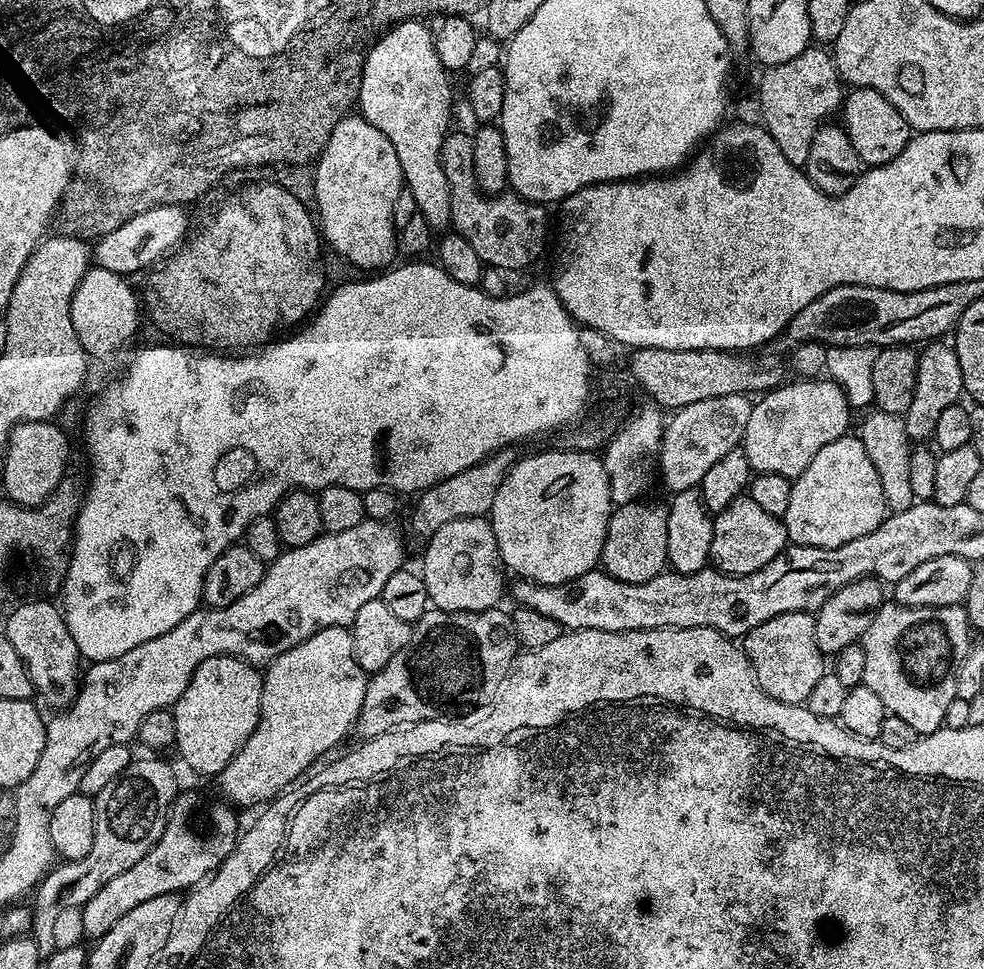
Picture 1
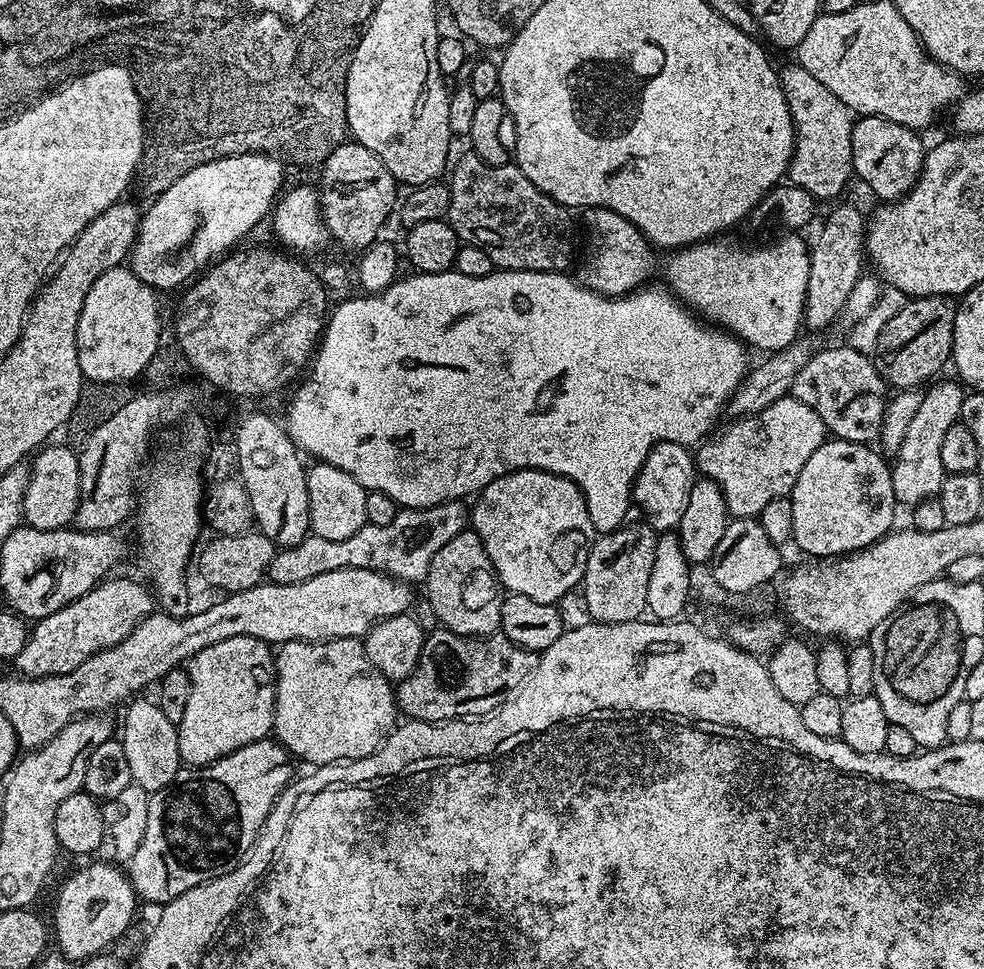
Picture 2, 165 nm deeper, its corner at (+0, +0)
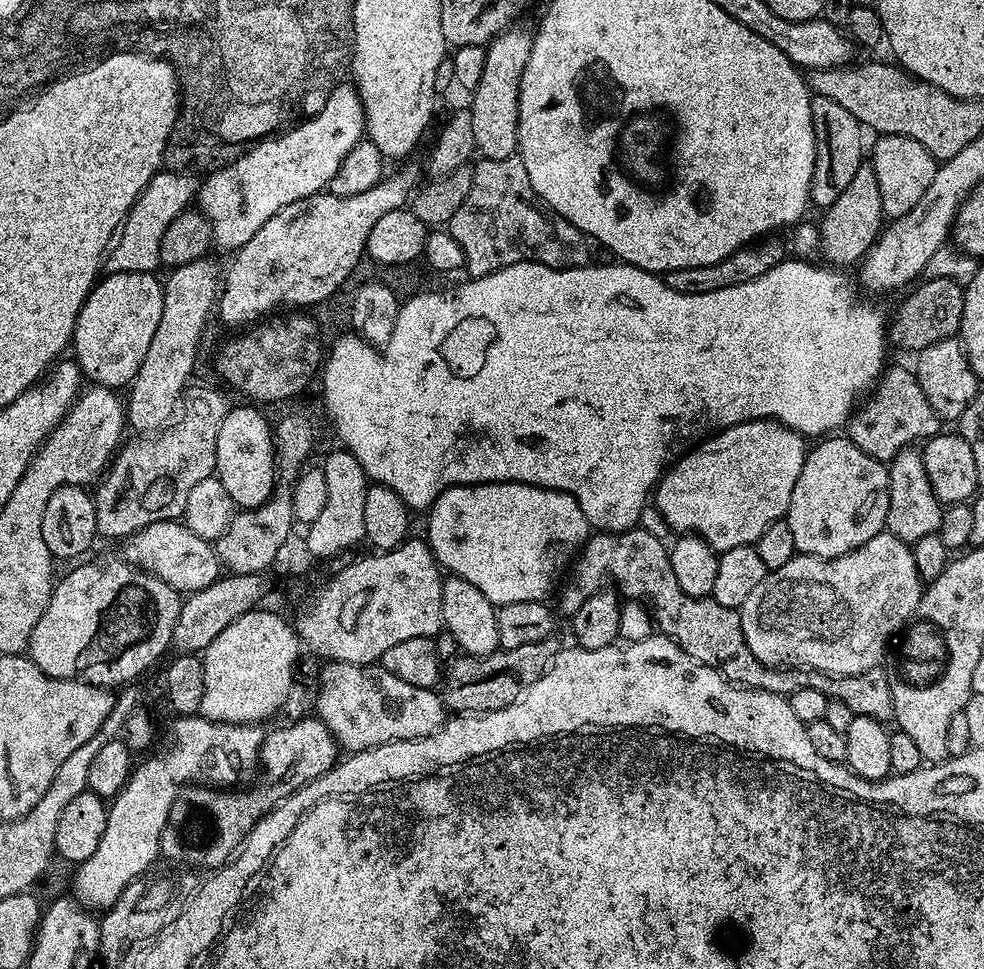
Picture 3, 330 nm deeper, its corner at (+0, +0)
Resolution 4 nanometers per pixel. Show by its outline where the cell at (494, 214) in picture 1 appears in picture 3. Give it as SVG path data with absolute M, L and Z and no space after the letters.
M520 155L497 160L475 161L470 182L470 194L466 194L466 202L458 206L454 218L446 225L446 230L462 246L464 268L469 277L489 276L506 266L515 264L541 264L551 268L582 268L589 263L588 244L583 232L579 232L573 224L566 222L562 214L554 211L550 205L534 190L530 183L530 174L526 174L526 166Z

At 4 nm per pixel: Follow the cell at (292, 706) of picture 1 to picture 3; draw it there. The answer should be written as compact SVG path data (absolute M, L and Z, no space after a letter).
M328 662L320 672L320 685L314 692L315 715L330 730L337 745L345 748L345 753L355 754L365 752L371 748L377 748L383 744L389 744L395 740L417 740L419 736L428 736L436 732L446 722L446 705L443 695L439 691L430 688L415 688L402 678L394 678L390 670L386 670L379 663L351 664L350 662Z

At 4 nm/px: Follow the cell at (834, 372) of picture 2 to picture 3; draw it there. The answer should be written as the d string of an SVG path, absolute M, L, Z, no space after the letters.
M896 364L885 367L876 382L874 391L857 407L848 418L847 439L853 440L870 458L881 462L890 462L903 448L919 445L942 431L937 405L932 404L922 394L918 378L911 367L903 368Z

